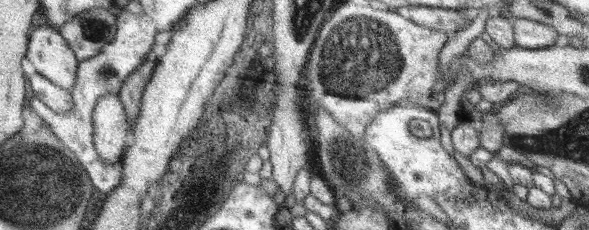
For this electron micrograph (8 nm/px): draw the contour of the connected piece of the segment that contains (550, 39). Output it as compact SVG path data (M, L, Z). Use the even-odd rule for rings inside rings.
M511 18L516 46L531 50L549 48L557 42L559 33L552 27L528 18Z

